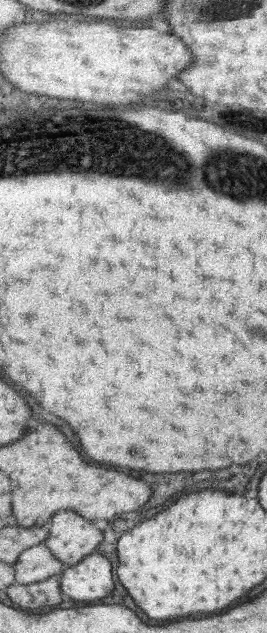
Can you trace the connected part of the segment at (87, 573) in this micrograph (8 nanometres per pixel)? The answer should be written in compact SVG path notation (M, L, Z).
M95 552L62 574L62 590L73 600L107 598L115 590L115 572L109 558Z

